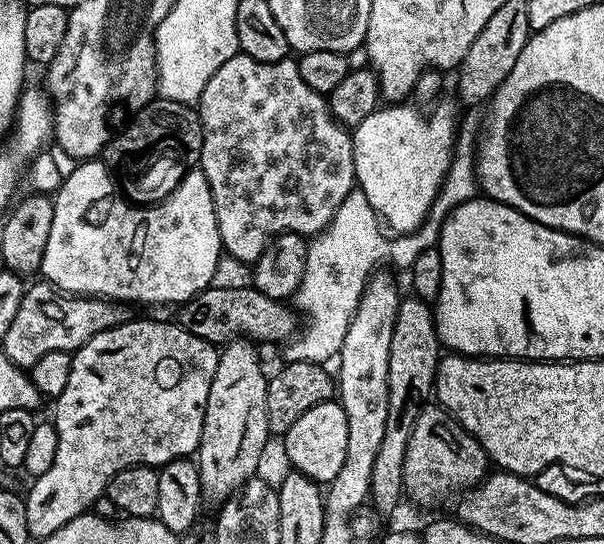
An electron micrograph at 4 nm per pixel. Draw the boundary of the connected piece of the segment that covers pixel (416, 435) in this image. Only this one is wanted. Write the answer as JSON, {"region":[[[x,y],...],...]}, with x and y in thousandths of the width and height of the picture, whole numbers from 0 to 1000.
{"region":[[[710,743],[687,772],[687,787],[674,816],[674,838],[667,846],[669,906],[675,914],[679,908],[697,930],[717,930],[742,908],[755,910],[778,893],[788,893],[805,877],[811,857],[803,825],[783,807],[781,798],[768,790],[728,744]]]}

